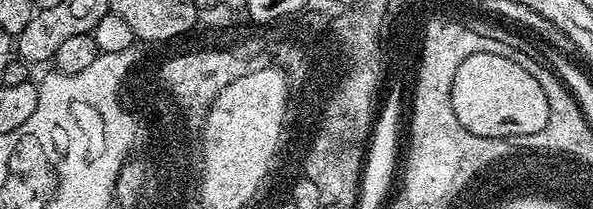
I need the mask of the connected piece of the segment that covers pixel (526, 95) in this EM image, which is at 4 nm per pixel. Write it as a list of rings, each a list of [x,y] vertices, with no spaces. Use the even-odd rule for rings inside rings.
[[[485,56],[466,61],[459,80],[455,82],[455,90],[451,96],[452,108],[459,117],[461,125],[477,136],[491,138],[515,137],[519,133],[537,133],[549,120],[549,100],[545,88],[541,88],[539,80],[527,71],[522,61],[505,56]]]

